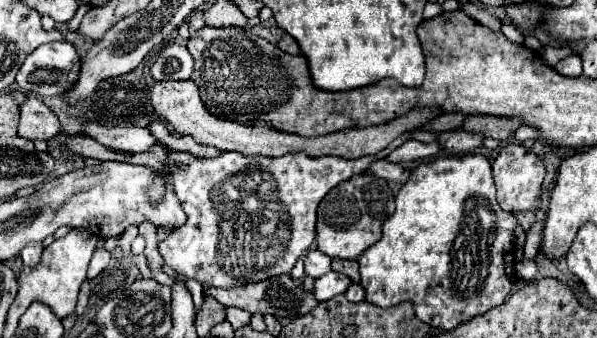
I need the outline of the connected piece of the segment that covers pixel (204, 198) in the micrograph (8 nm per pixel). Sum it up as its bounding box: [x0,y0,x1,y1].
[85,124,439,288]

